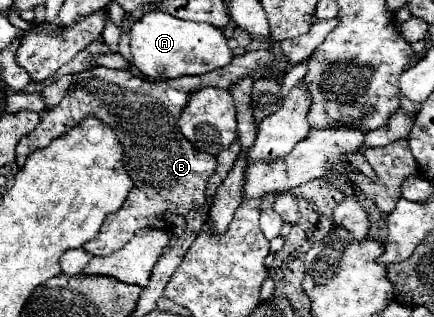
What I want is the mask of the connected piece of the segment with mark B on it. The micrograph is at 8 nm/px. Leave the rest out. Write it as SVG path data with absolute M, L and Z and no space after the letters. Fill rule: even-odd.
M256 50L246 52L242 56L236 56L228 66L208 72L204 76L184 76L174 80L146 80L136 78L128 70L110 70L104 66L94 66L88 70L82 70L74 76L74 84L70 92L64 96L56 108L50 108L44 112L40 124L20 140L18 144L18 158L16 162L22 166L32 150L48 146L54 138L62 136L66 130L78 126L86 116L96 116L104 124L114 126L118 140L124 144L124 164L130 174L130 178L136 182L136 186L130 190L126 208L116 210L110 214L98 236L84 244L84 250L88 250L94 256L108 256L116 252L116 248L122 248L138 230L142 228L164 228L170 230L170 216L176 214L188 214L194 208L200 208L204 204L204 190L208 184L208 178L216 170L216 158L206 152L198 152L180 132L178 118L182 108L186 106L190 98L190 88L200 90L204 86L216 86L228 90L244 76L260 78L260 68L272 68L272 74L284 76L290 62L288 58L278 50ZM276 58L276 68L272 68L272 60Z

